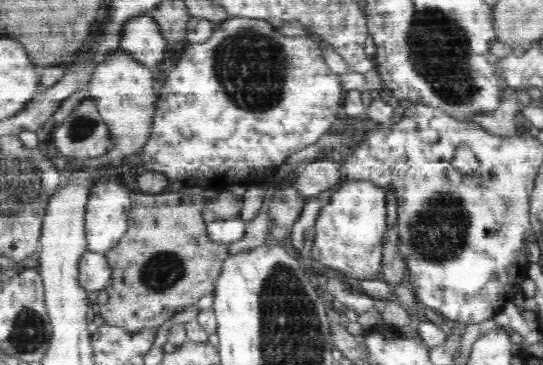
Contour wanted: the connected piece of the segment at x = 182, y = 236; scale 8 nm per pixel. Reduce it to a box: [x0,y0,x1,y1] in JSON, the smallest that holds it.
[99,189,272,332]

